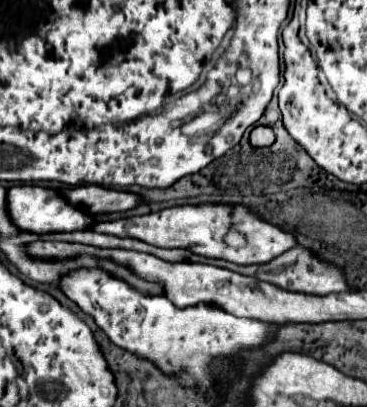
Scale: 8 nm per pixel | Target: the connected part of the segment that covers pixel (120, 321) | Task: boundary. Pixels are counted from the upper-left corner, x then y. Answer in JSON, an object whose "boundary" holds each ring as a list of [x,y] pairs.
{"boundary":[[[80,269],[80,271],[72,271],[66,277],[62,277],[60,283],[62,291],[66,293],[68,299],[72,299],[84,313],[92,315],[96,325],[110,337],[110,341],[122,349],[128,349],[130,353],[150,359],[154,361],[164,373],[186,373],[186,385],[202,385],[208,391],[212,391],[212,371],[210,371],[210,361],[216,357],[226,357],[230,363],[234,363],[236,359],[230,359],[232,355],[236,355],[240,349],[248,349],[248,347],[260,347],[266,345],[272,335],[276,325],[270,323],[262,323],[256,319],[238,319],[234,315],[226,315],[224,311],[220,311],[214,305],[206,305],[200,303],[196,307],[186,307],[186,309],[178,309],[174,307],[164,295],[160,297],[150,297],[150,295],[142,295],[136,289],[130,289],[126,283],[108,277],[104,271],[90,271],[90,269]]]}

